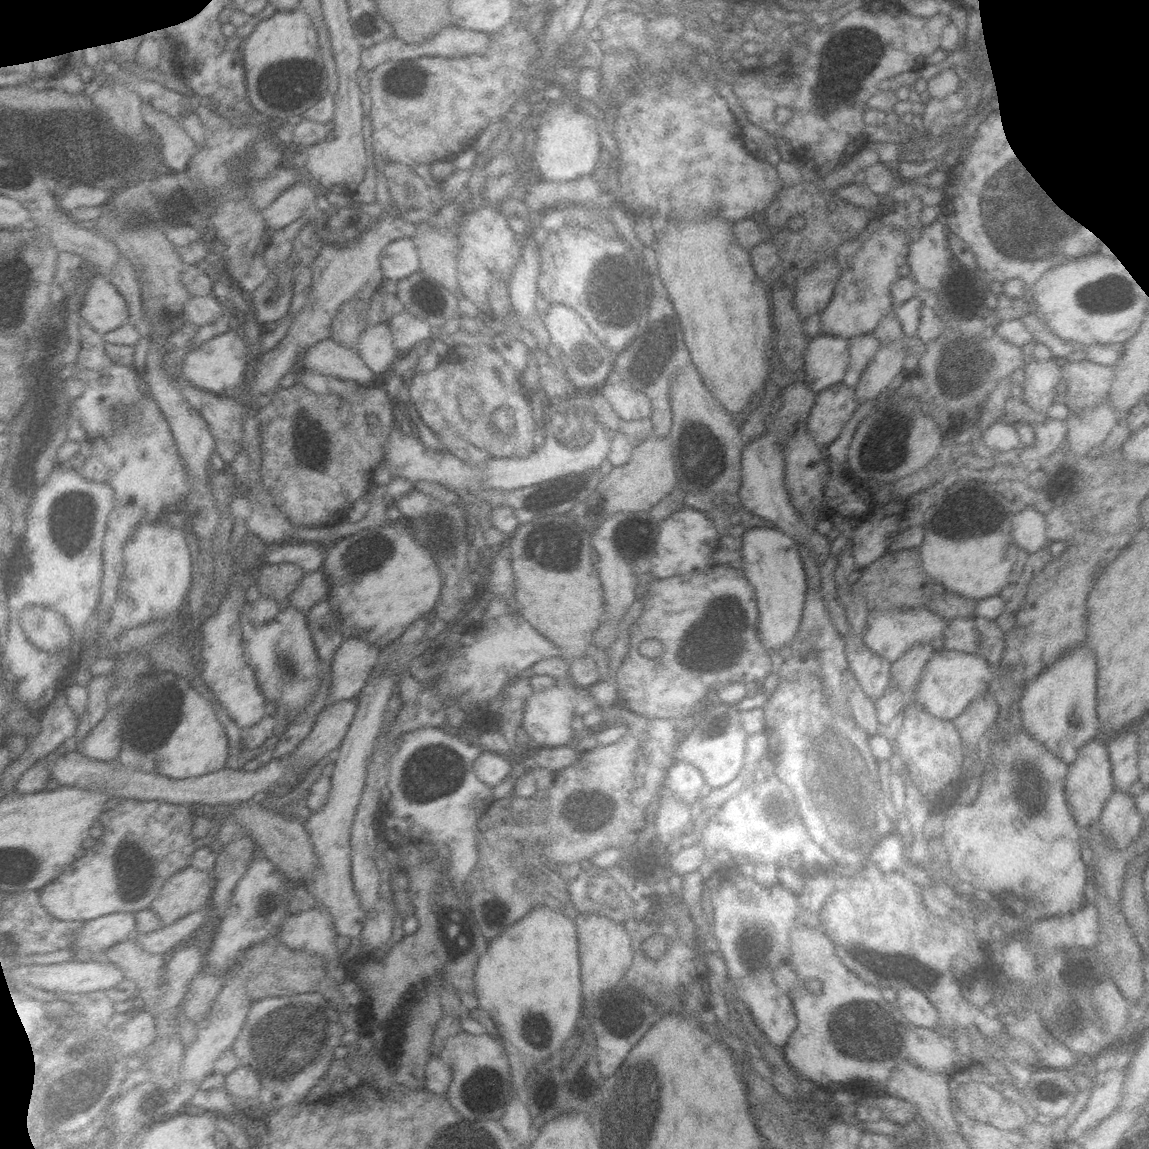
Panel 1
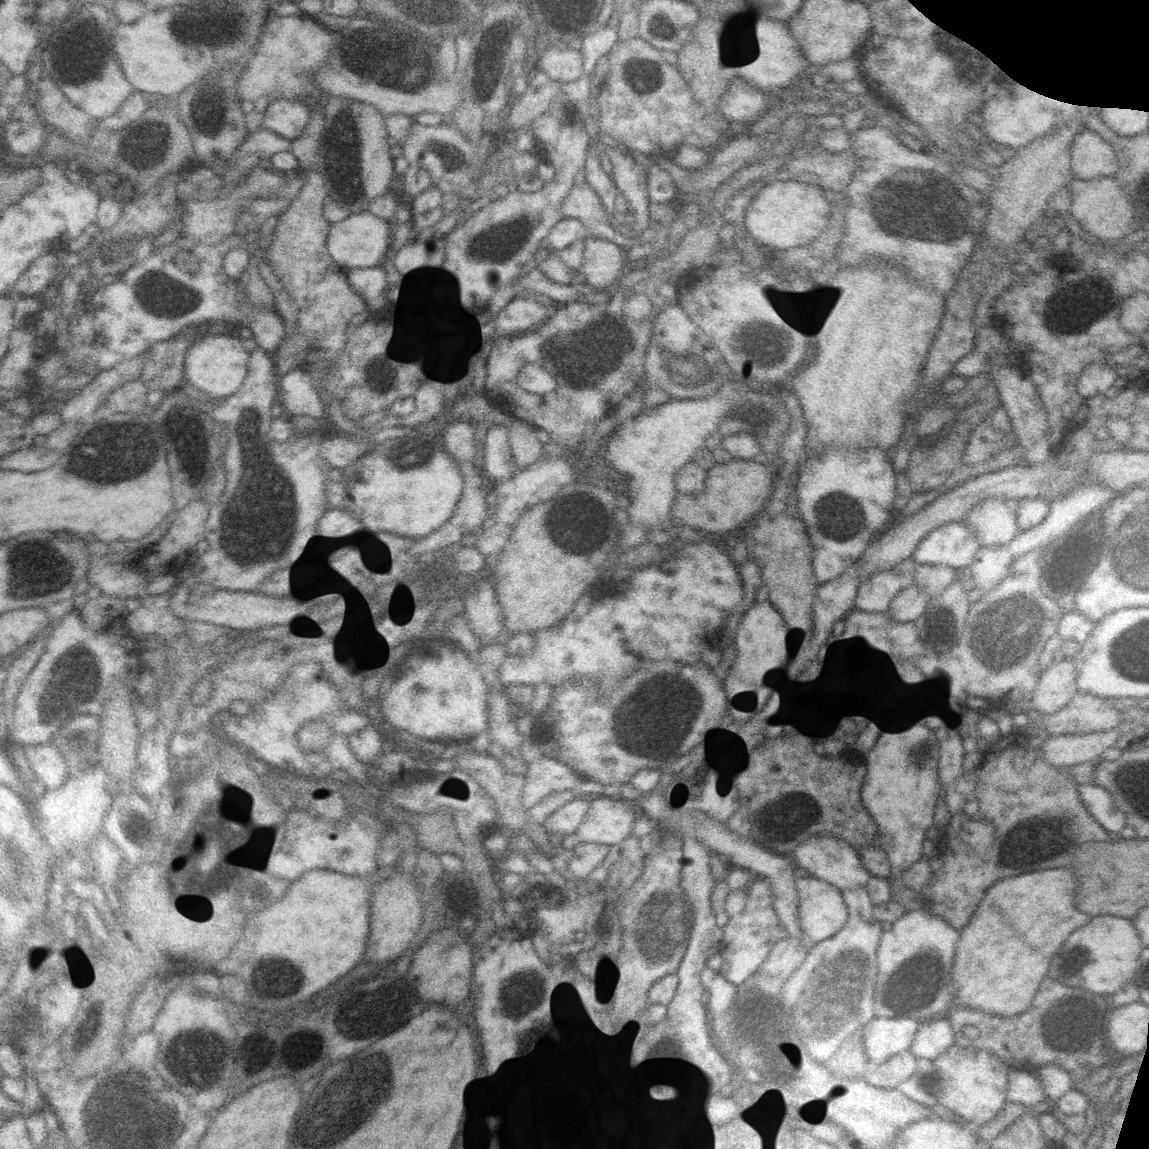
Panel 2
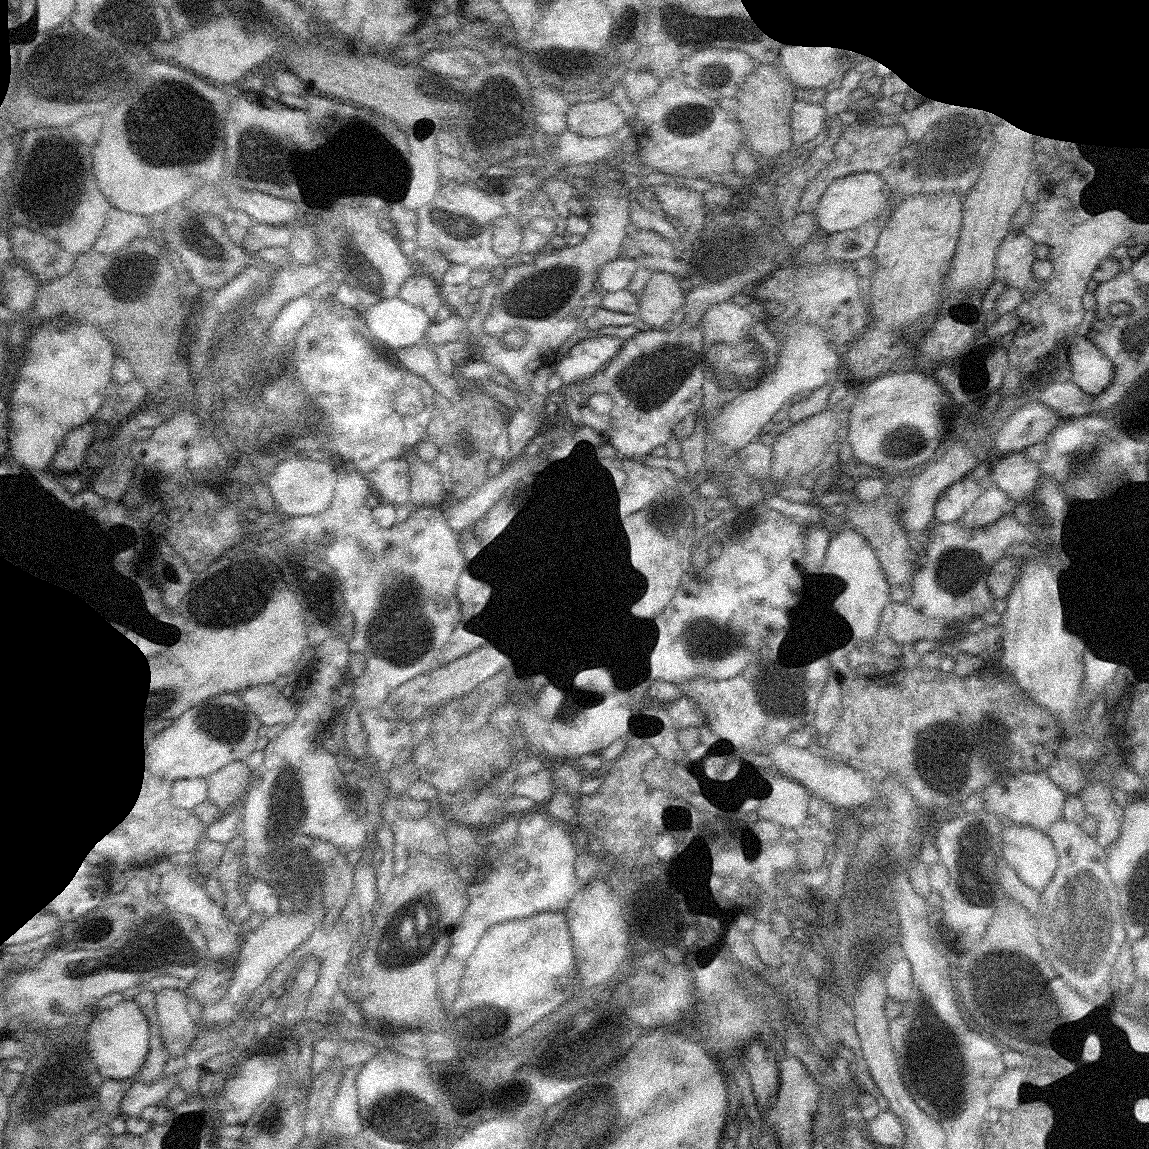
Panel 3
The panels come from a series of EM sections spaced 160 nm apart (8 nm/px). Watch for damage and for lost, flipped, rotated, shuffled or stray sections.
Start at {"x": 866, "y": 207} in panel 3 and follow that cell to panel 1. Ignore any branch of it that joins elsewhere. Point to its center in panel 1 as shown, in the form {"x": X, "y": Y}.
{"x": 569, "y": 141}

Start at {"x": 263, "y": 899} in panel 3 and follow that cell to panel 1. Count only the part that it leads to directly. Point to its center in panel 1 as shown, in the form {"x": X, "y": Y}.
{"x": 309, "y": 930}

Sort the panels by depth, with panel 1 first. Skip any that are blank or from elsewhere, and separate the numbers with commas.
1, 2, 3

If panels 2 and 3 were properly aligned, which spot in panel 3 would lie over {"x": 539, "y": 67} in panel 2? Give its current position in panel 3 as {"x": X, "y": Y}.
{"x": 552, "y": 132}

